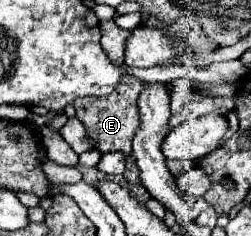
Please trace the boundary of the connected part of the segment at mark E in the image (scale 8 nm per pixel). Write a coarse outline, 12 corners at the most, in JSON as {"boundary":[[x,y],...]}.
{"boundary":[[122,74],[104,97],[76,98],[76,118],[100,154],[126,156],[124,180],[142,186],[132,138],[142,80]]}

